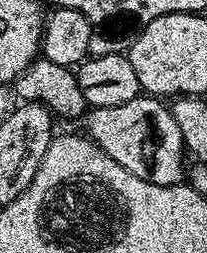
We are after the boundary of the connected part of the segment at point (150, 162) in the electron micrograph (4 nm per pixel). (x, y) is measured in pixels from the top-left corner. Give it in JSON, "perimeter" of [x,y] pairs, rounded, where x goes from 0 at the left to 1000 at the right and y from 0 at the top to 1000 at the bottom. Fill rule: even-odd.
{"perimeter":[[[671,379],[618,395],[618,411],[459,419],[411,455],[411,482],[411,542],[541,617],[580,664],[734,727],[850,735],[884,715],[879,625],[899,609],[899,573],[797,399],[744,379]]]}

